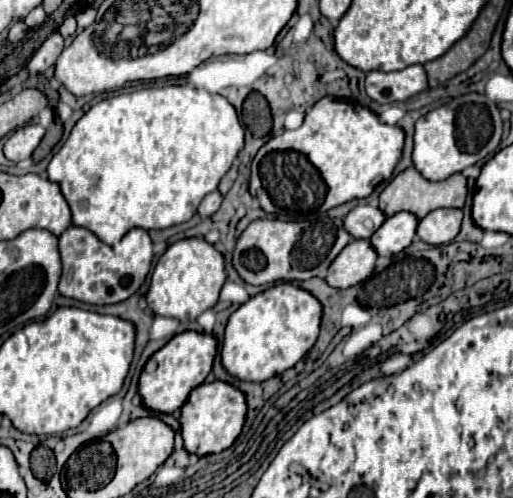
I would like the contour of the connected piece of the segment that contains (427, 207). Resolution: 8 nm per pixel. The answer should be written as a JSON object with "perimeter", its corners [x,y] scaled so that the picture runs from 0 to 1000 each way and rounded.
{"perimeter":[[[801,333],[793,341],[786,341],[782,349],[774,349],[754,369],[754,378],[739,394],[739,418],[750,426],[750,434],[766,434],[774,426],[797,422],[797,426],[809,426],[817,438],[825,438],[840,422],[852,422],[852,418],[903,418],[906,398],[910,398],[910,357],[903,349],[883,349],[879,357],[871,357],[864,365],[840,365],[840,361],[828,361]]]}

